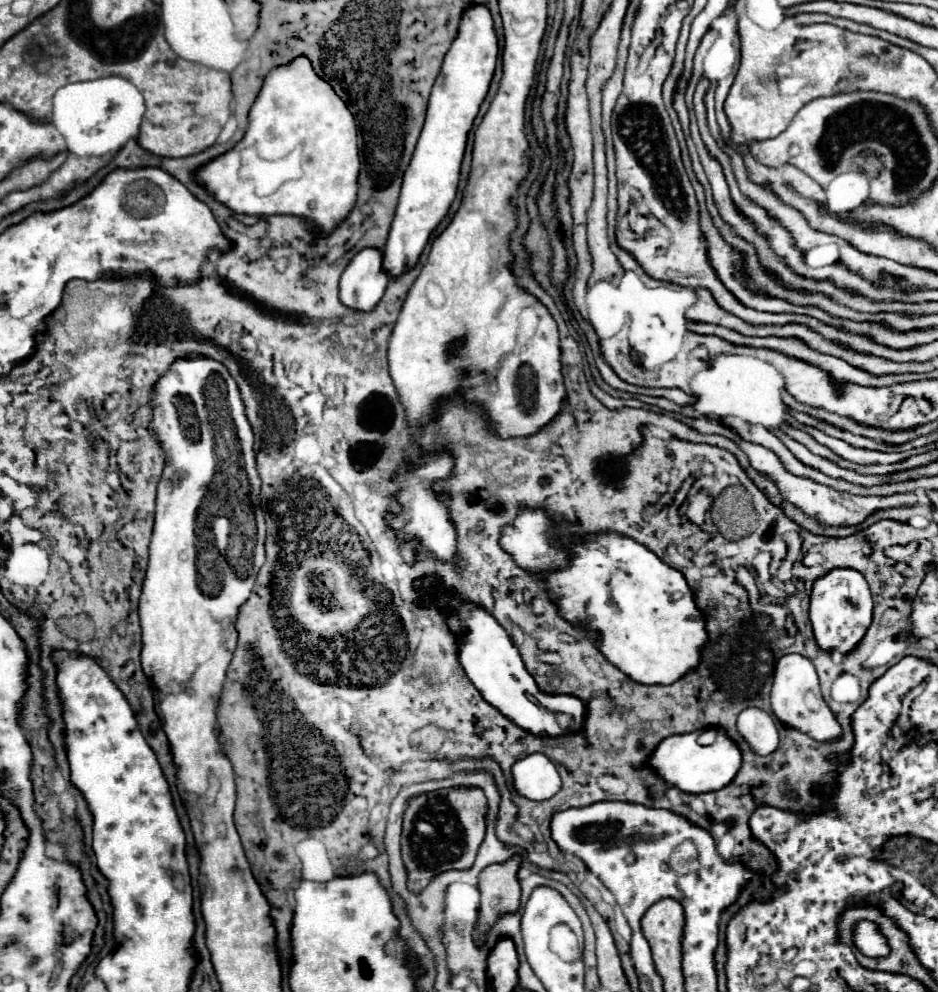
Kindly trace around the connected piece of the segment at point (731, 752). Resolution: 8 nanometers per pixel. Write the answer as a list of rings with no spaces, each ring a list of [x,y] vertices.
[[[724,728],[720,730],[716,742],[710,746],[700,746],[696,740],[698,740],[698,732],[668,736],[652,752],[650,766],[668,784],[672,784],[688,794],[702,794],[702,792],[712,792],[712,790],[724,788],[728,784],[728,780],[732,780],[736,776],[736,772],[740,770],[740,764],[742,764],[742,754],[740,754],[738,744],[726,734]]]

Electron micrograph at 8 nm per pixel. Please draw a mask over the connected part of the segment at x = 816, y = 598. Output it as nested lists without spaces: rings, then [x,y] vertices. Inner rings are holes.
[[[834,568],[820,576],[810,594],[810,620],[814,626],[816,642],[822,650],[840,650],[848,654],[866,634],[872,622],[872,596],[866,578],[858,570]]]

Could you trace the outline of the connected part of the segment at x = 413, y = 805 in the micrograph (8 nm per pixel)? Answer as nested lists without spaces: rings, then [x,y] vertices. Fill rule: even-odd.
[[[450,788],[450,790],[436,790],[428,794],[414,796],[404,816],[404,830],[402,830],[402,860],[408,872],[408,890],[422,892],[428,882],[446,872],[446,870],[466,870],[472,868],[478,848],[484,840],[486,832],[486,798],[482,790],[466,790],[466,788]],[[426,820],[438,828],[438,836],[434,840],[424,838],[414,830],[414,824]]]

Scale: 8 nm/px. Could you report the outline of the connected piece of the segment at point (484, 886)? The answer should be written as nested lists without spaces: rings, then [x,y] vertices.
[[[514,856],[504,864],[488,866],[480,874],[482,904],[480,904],[480,918],[474,930],[474,940],[476,946],[480,948],[486,942],[490,926],[494,926],[494,922],[502,914],[512,914],[520,908],[520,884],[516,878],[518,866],[520,866],[520,856]]]

